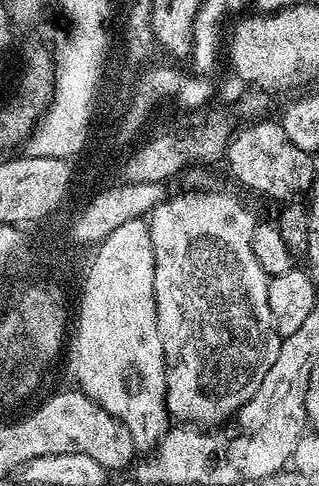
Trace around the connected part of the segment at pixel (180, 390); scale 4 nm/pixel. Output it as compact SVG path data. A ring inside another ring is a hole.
M190 189L187 193L178 193L175 197L167 196L148 214L150 238L154 248L154 295L156 297L156 319L160 327L160 343L164 343L164 363L166 364L166 411L175 422L195 427L218 427L229 422L252 395L256 395L256 387L264 383L264 375L268 375L272 363L276 363L276 355L280 355L282 338L278 336L272 323L272 311L268 311L268 283L264 267L252 255L252 231L256 218L246 210L246 205L238 197L225 193L222 189Z

